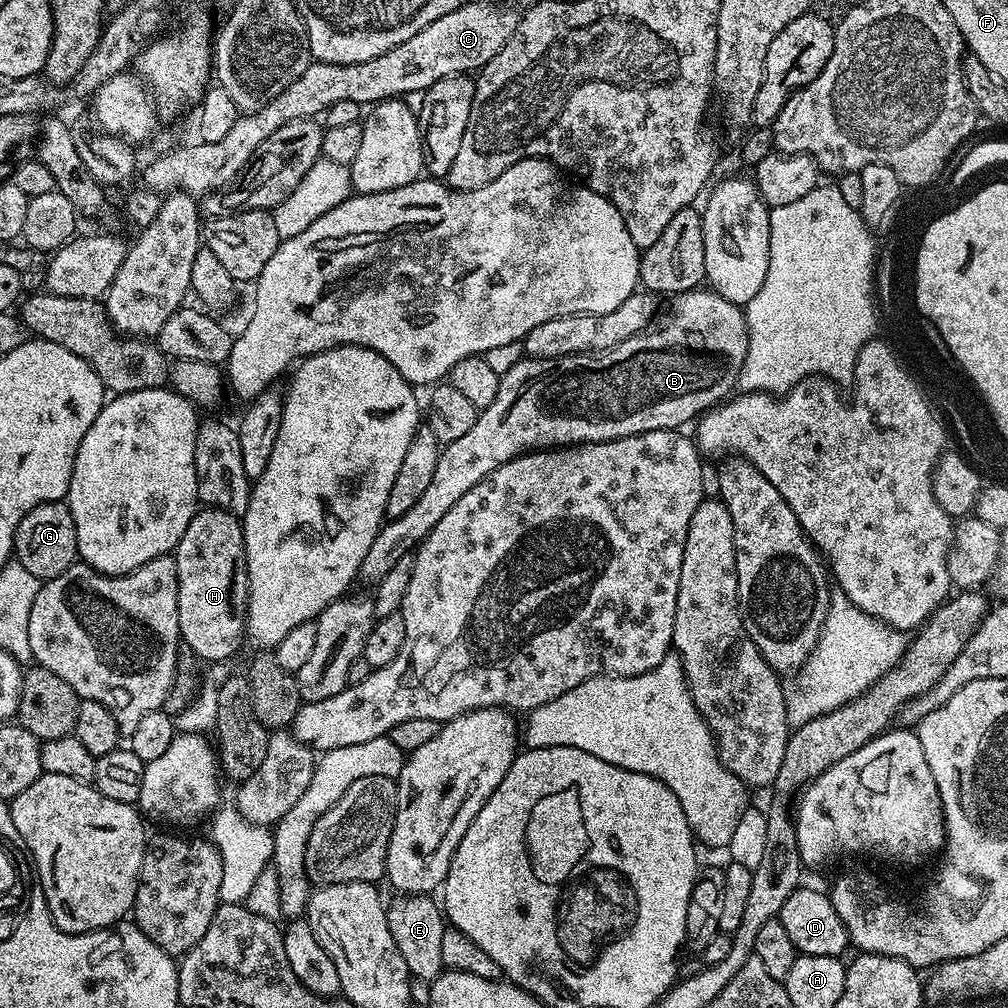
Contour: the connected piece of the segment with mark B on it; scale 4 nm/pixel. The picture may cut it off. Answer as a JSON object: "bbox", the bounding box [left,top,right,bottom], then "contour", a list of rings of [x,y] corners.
{"bbox":[359,290,748,582],"contour":[[[711,290],[678,292],[671,297],[671,300],[672,305],[665,312],[663,309],[659,313],[654,326],[643,332],[637,332],[636,335],[630,338],[626,338],[626,342],[618,342],[618,346],[614,346],[610,350],[582,356],[550,358],[549,360],[525,358],[519,360],[505,376],[501,376],[498,394],[494,394],[494,402],[490,402],[490,406],[479,409],[474,426],[470,426],[470,431],[463,438],[458,438],[455,442],[450,442],[441,447],[438,467],[434,469],[434,478],[430,478],[430,486],[426,486],[426,491],[422,494],[422,498],[418,498],[418,502],[414,502],[414,506],[410,506],[410,510],[403,512],[397,520],[388,520],[381,527],[380,533],[376,535],[374,542],[370,546],[370,550],[366,550],[366,558],[362,558],[359,579],[361,581],[369,580],[369,582],[375,582],[386,578],[386,573],[394,567],[394,562],[398,562],[398,558],[409,555],[419,545],[420,541],[427,538],[430,530],[434,530],[434,526],[438,526],[439,520],[445,516],[446,510],[450,510],[450,506],[454,506],[454,502],[458,502],[458,498],[462,498],[462,494],[466,494],[466,490],[470,490],[470,486],[482,482],[482,478],[486,478],[486,474],[498,470],[498,466],[510,462],[515,456],[523,456],[533,450],[548,450],[555,446],[597,444],[603,440],[617,440],[618,438],[633,436],[634,434],[646,434],[650,430],[666,430],[667,428],[676,430],[684,426],[680,424],[686,423],[687,420],[689,422],[695,421],[697,417],[707,412],[709,408],[721,403],[733,391],[731,388],[735,389],[737,387],[740,371],[742,370],[742,362],[746,360],[748,323],[744,317],[744,308],[734,302],[726,302],[726,298],[722,298],[718,293]]]}

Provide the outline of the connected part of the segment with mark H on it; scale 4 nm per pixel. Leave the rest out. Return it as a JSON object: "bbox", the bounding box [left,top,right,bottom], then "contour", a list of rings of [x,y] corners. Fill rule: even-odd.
{"bbox":[174,507,248,661],"contour":[[[201,507],[190,518],[190,526],[186,526],[186,534],[178,542],[174,553],[176,569],[178,570],[178,630],[183,647],[189,648],[201,661],[228,660],[240,648],[240,639],[246,636],[246,621],[248,618],[248,567],[246,566],[246,546],[244,545],[244,526],[241,517],[230,514],[221,508]]]}

